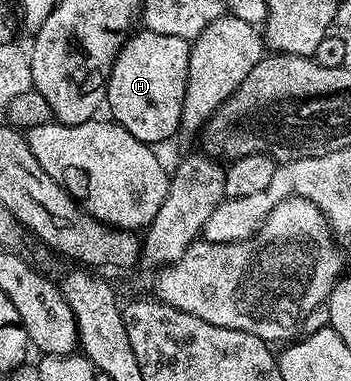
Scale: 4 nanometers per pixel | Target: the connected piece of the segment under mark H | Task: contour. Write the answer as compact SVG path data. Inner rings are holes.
M144 29L130 34L129 38L125 40L125 43L121 47L121 51L117 54L117 60L113 62L113 71L109 75L109 86L105 89L105 103L107 104L107 111L109 107L110 113L113 114L110 115L112 122L119 124L123 129L127 129L127 133L131 133L131 137L135 137L139 141L143 141L150 145L165 143L171 137L173 139L180 130L181 114L183 113L184 89L187 87L190 44L190 40L184 39L183 37L167 37L163 33L151 33Z

